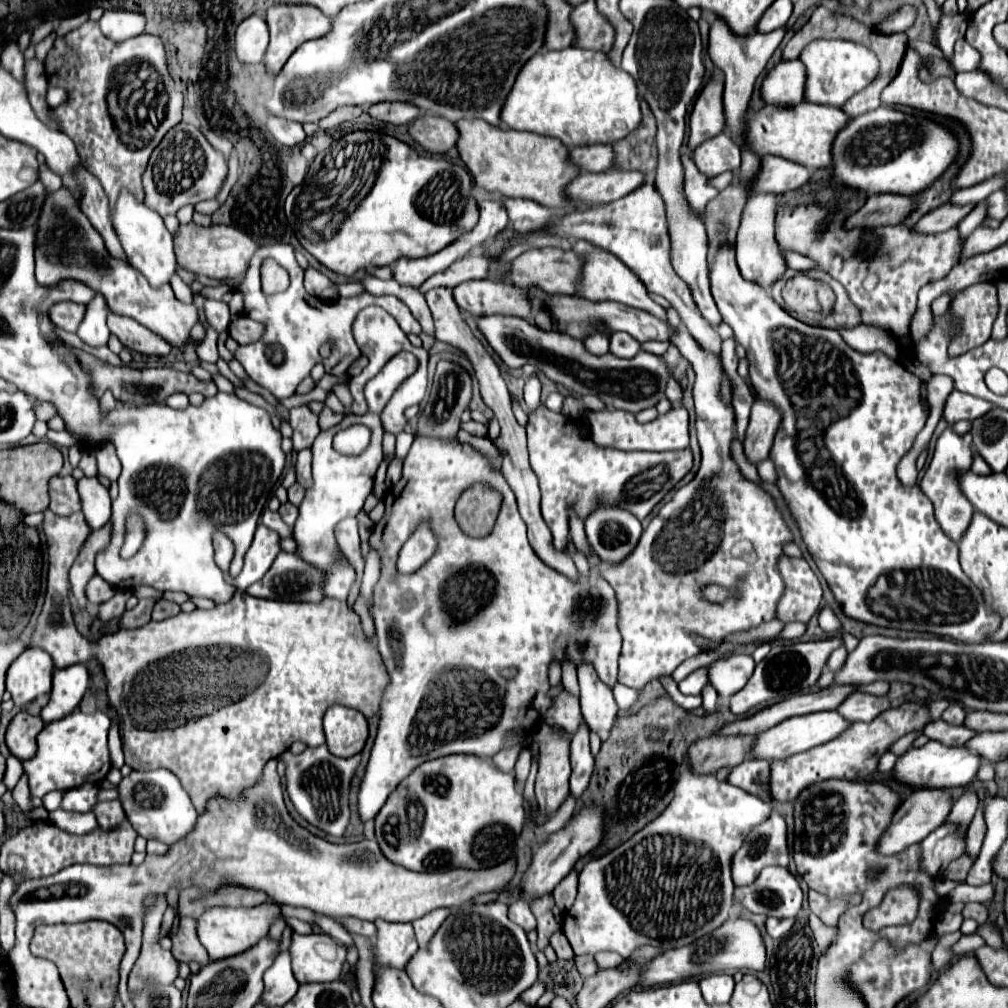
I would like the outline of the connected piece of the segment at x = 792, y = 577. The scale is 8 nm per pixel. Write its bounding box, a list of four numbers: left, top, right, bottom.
[775,556,821,624]

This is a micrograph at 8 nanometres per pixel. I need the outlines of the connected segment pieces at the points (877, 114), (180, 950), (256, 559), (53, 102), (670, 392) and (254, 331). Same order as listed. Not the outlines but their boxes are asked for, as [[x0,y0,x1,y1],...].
[[833,106,957,194],[169,916,211,966],[235,524,281,590],[47,88,67,108],[665,378,683,404],[229,316,263,344]]

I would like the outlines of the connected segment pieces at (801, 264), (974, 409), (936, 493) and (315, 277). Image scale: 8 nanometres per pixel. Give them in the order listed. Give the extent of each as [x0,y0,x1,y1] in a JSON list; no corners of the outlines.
[[783,250,817,272],[943,390,991,424],[919,428,975,542],[305,268,337,294]]

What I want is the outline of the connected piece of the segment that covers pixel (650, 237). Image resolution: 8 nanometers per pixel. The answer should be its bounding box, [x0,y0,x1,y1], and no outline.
[545,176,721,360]

